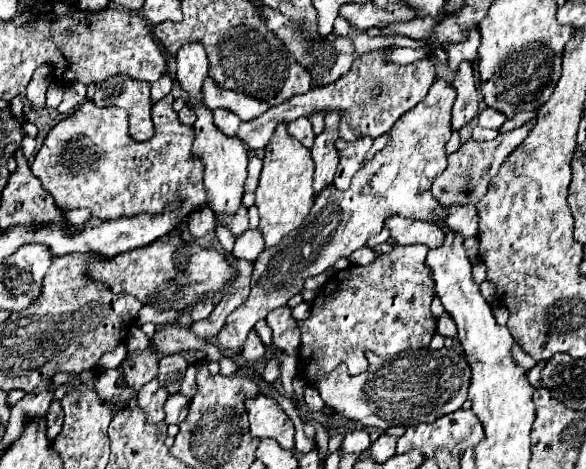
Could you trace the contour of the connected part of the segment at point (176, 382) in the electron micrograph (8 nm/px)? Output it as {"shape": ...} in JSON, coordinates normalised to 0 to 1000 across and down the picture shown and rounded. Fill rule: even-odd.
{"shape":[[[307,753],[276,761],[273,778],[270,778],[270,812],[273,812],[273,821],[280,821],[287,838],[304,838],[307,834],[307,812],[314,804],[317,783],[321,783],[321,770]]]}

